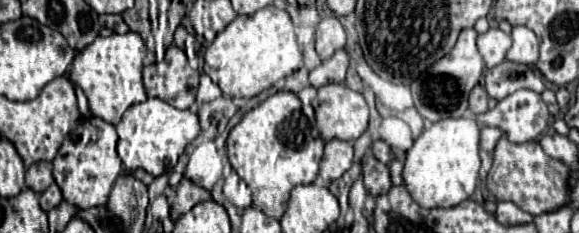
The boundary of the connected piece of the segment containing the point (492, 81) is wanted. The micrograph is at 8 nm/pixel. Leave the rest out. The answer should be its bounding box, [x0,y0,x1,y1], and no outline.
[484,59,544,101]

